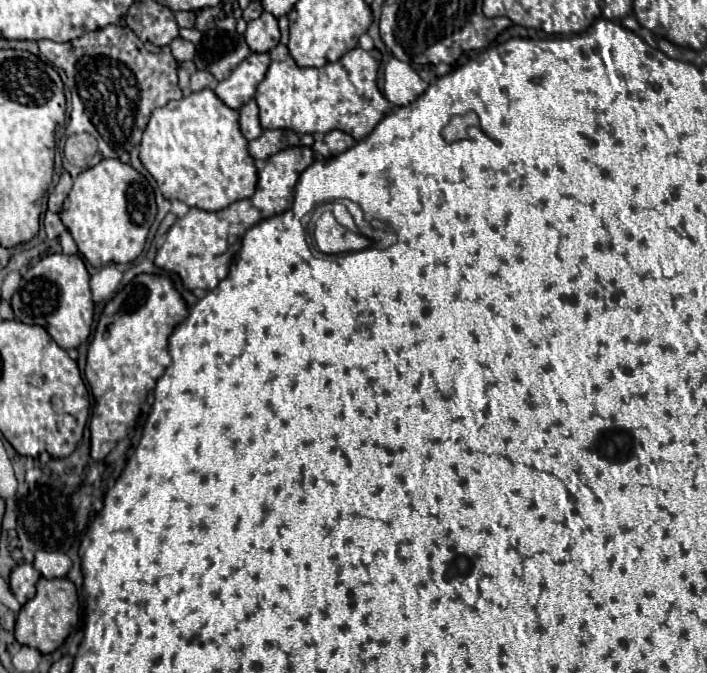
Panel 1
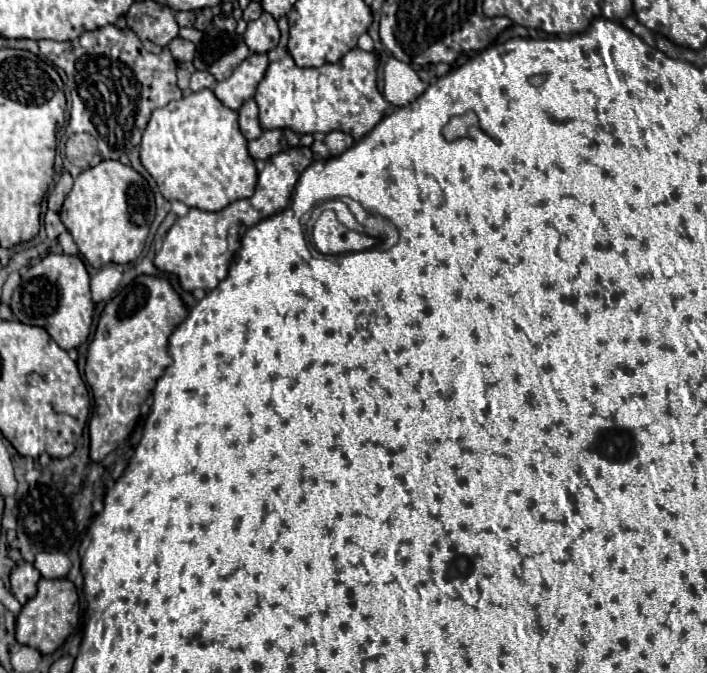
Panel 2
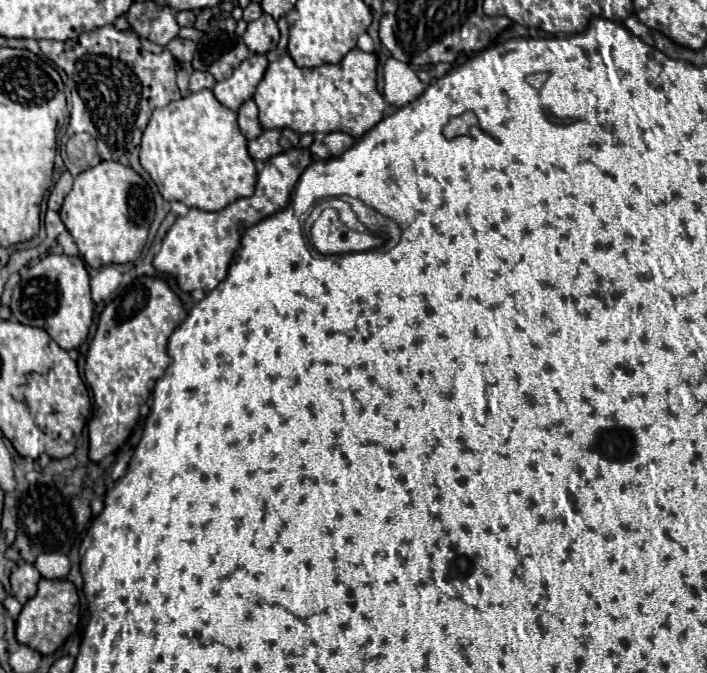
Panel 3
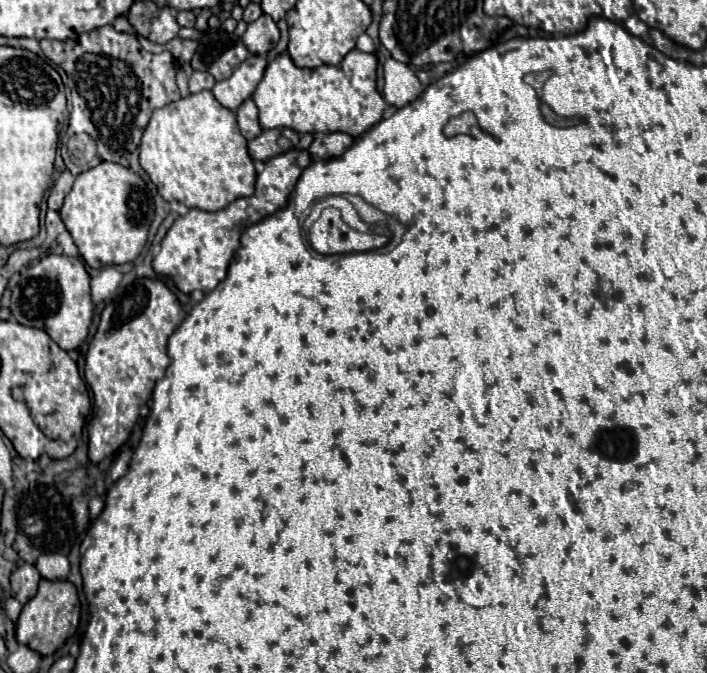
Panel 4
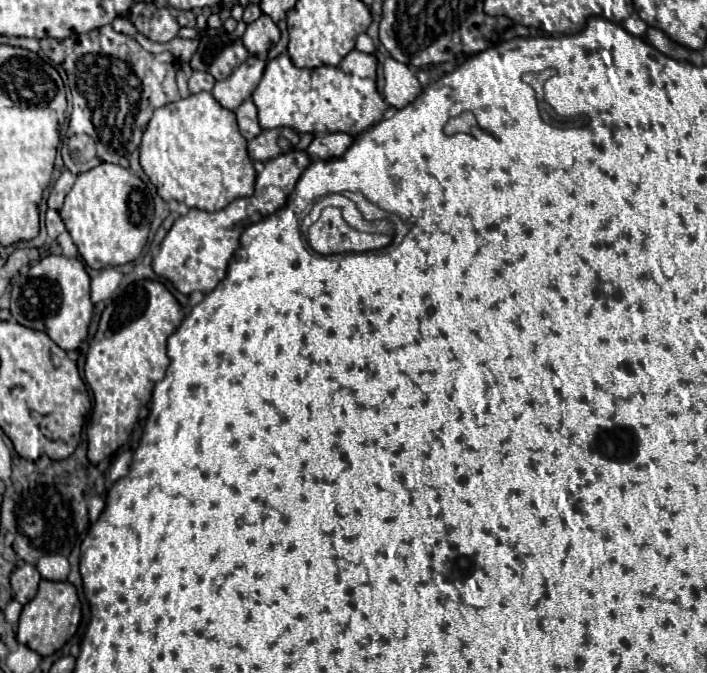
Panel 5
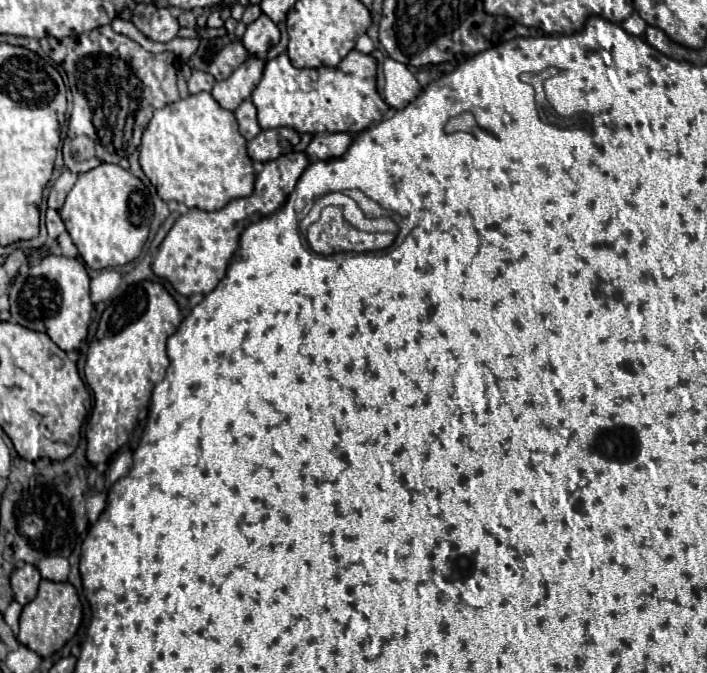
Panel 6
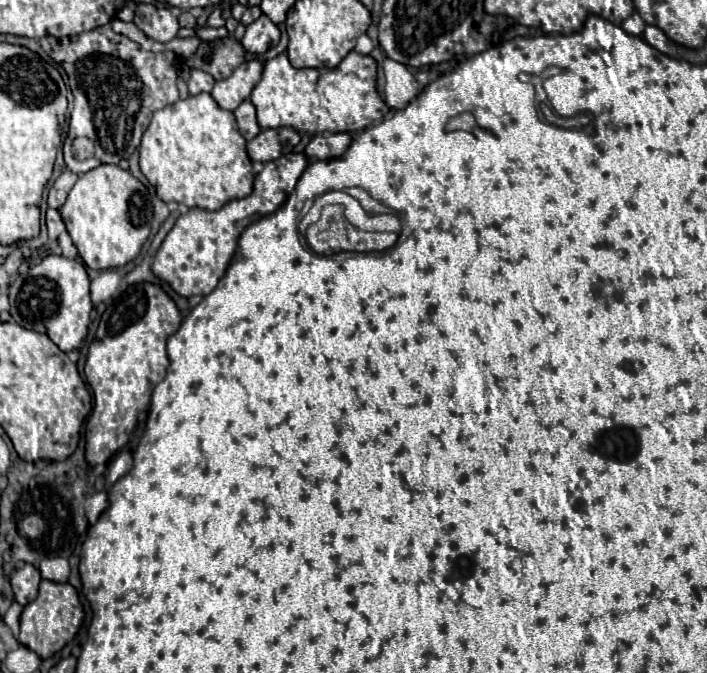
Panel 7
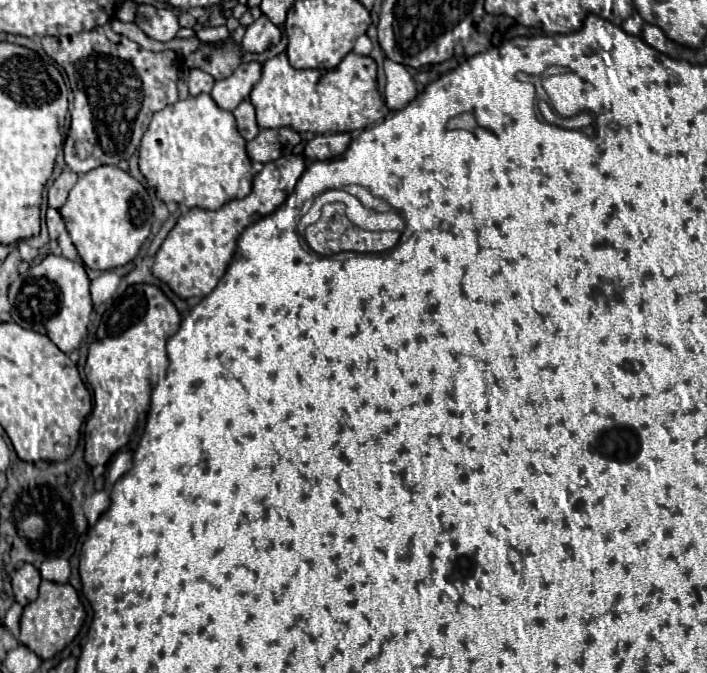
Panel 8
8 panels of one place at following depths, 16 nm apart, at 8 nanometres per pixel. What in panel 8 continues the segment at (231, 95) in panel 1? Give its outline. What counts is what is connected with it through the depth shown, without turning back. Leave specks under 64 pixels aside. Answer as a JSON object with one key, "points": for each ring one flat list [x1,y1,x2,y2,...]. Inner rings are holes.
{"points":[[244,62,234,70,232,76,216,82,210,96,220,108,234,110,242,100,250,96,254,84,260,80,260,74,262,74,260,62]]}

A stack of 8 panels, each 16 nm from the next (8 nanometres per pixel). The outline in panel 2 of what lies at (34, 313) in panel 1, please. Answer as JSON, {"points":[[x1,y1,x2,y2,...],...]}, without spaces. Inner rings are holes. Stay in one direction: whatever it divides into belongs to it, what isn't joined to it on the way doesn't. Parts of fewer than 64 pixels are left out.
{"points":[[48,254,36,266,28,268,22,276,22,282,10,302,14,318,32,326,40,324,64,350,78,348,82,342,86,342,90,334,94,314,94,302,88,282,90,276,80,256]]}

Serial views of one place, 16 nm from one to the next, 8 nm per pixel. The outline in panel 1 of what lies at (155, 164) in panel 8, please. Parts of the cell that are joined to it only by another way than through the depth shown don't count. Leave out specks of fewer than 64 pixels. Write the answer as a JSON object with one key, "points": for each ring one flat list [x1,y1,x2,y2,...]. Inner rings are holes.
{"points":[[210,88,192,92,180,100,172,100,152,112,150,122,142,134,140,160,158,182,164,198,180,200,200,210,222,210,236,200,250,198,258,182,254,158,248,154,248,140,242,136,238,126,238,110,228,108]]}

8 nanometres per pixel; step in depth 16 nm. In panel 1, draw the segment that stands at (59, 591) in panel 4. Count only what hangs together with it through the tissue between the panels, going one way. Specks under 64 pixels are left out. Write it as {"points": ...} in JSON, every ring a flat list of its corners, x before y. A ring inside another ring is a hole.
{"points":[[40,578,36,584,36,596,28,600,16,616,14,636,20,644,36,648,42,654,50,654,58,646,62,646,62,642,66,640,76,622,78,622,76,586,68,578,56,578,56,580]]}

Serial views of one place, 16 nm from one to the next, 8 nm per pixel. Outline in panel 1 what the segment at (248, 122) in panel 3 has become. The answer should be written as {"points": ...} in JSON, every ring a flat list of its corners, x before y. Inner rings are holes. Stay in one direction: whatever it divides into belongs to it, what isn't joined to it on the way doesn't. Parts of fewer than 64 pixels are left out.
{"points":[[250,100,246,106,240,108,240,130,246,136,246,140,254,140,262,134,262,126,258,120,258,106,254,100]]}

